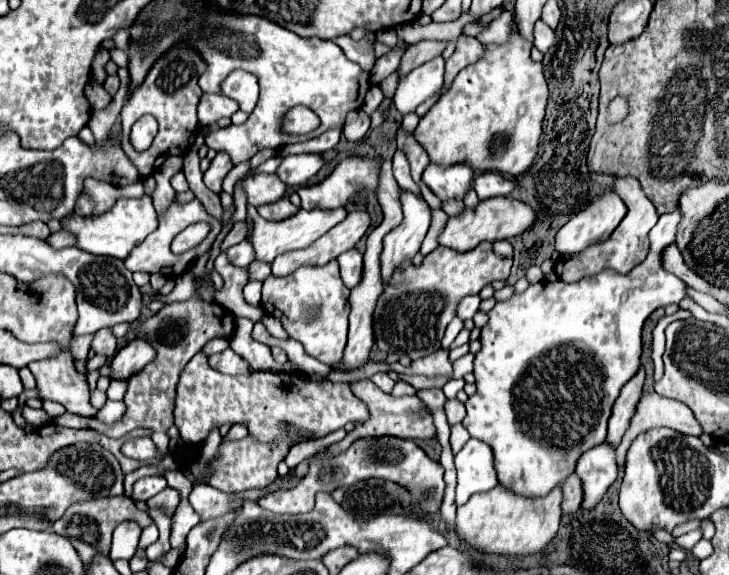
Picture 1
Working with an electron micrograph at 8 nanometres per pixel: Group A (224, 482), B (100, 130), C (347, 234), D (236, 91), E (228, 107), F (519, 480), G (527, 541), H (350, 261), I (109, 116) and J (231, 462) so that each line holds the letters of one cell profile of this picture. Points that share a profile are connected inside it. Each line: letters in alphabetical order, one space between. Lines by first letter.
A J
B I
C
D
E
F
G
H

